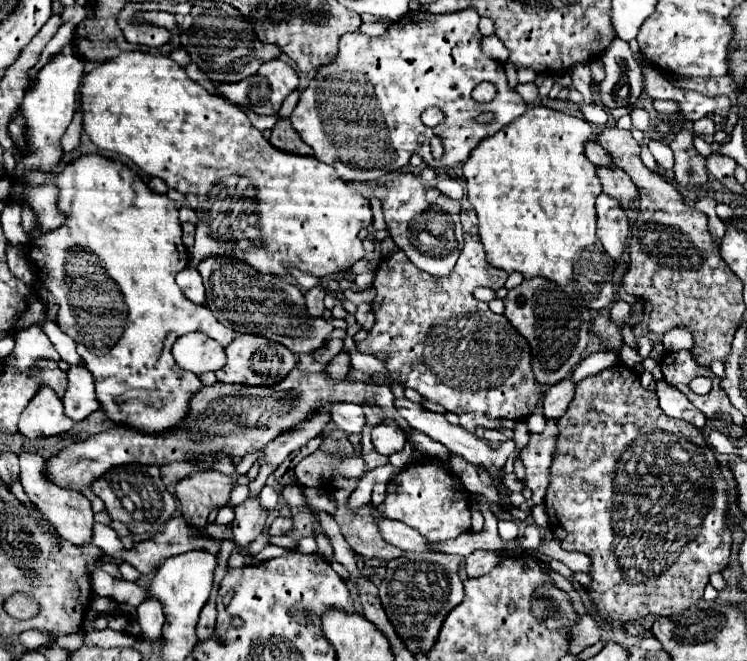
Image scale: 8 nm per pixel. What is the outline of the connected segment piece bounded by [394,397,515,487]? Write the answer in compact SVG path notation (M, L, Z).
M407 397L396 398L394 405L395 409L399 411L399 415L401 415L413 429L417 429L417 431L429 435L433 441L443 443L453 455L461 455L465 461L469 461L469 463L475 465L477 469L485 469L487 475L489 475L491 481L493 481L491 485L495 485L495 487L497 487L497 485L503 485L503 475L505 475L505 473L503 473L503 465L505 465L505 459L515 451L515 441L513 441L513 439L501 443L499 449L491 449L491 447L489 447L485 441L481 441L477 435L467 433L467 431L465 431L463 427L459 427L459 425L447 423L443 413L431 413L431 411L423 409L419 403L409 401Z

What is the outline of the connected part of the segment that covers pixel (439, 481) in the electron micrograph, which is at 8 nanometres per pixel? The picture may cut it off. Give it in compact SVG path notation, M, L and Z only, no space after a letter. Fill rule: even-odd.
M417 463L409 465L401 475L393 477L387 483L385 501L379 505L381 513L387 519L401 521L417 529L431 543L441 543L457 539L461 533L471 531L471 513L469 513L469 493L463 489L461 481L449 475L437 463Z

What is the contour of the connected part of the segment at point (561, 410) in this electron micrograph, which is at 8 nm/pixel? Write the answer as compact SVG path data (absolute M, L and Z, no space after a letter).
M563 379L561 383L551 385L543 393L543 415L545 419L561 419L565 415L571 399L575 395L575 383L571 379Z

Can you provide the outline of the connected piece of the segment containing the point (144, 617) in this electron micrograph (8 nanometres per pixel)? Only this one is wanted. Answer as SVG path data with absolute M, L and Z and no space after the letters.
M147 595L147 599L137 607L137 621L143 627L145 641L159 641L165 623L161 601L153 595Z

